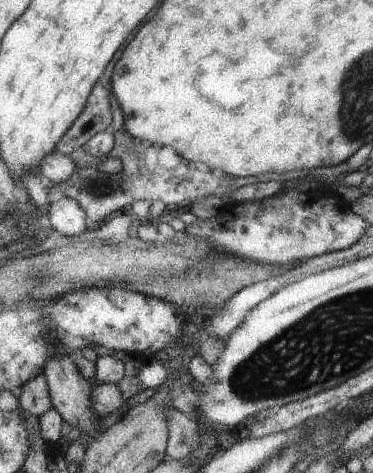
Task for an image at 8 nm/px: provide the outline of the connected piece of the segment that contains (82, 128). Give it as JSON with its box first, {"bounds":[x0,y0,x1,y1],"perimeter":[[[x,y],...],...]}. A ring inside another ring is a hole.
{"bounds":[56,80,117,156],"perimeter":[[[99,80],[96,88],[93,88],[84,112],[72,128],[69,128],[56,150],[69,156],[77,148],[83,148],[93,136],[100,134],[101,130],[109,129],[111,122],[117,122],[117,112],[117,107],[111,108],[111,84]]]}

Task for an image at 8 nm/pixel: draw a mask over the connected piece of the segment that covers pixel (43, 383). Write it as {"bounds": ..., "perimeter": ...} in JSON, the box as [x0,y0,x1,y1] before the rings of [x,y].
{"bounds":[16,373,54,418],"perimeter":[[[43,373],[26,383],[16,395],[20,402],[19,407],[35,417],[40,418],[48,409],[54,406],[48,381]]]}

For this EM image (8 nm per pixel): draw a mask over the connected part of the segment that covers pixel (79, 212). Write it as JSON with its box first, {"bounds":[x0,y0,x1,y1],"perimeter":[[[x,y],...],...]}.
{"bounds":[48,198,90,236],"perimeter":[[[64,198],[50,204],[48,218],[54,229],[54,236],[79,236],[87,230],[90,221],[85,210],[75,201]]]}

